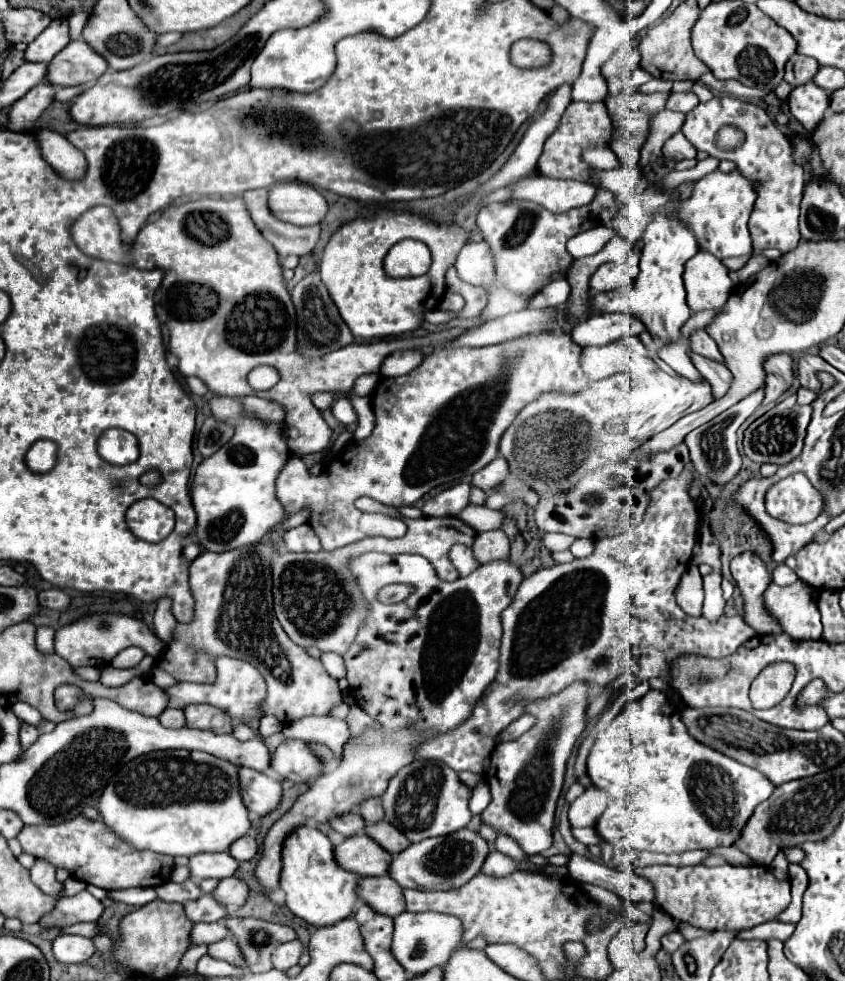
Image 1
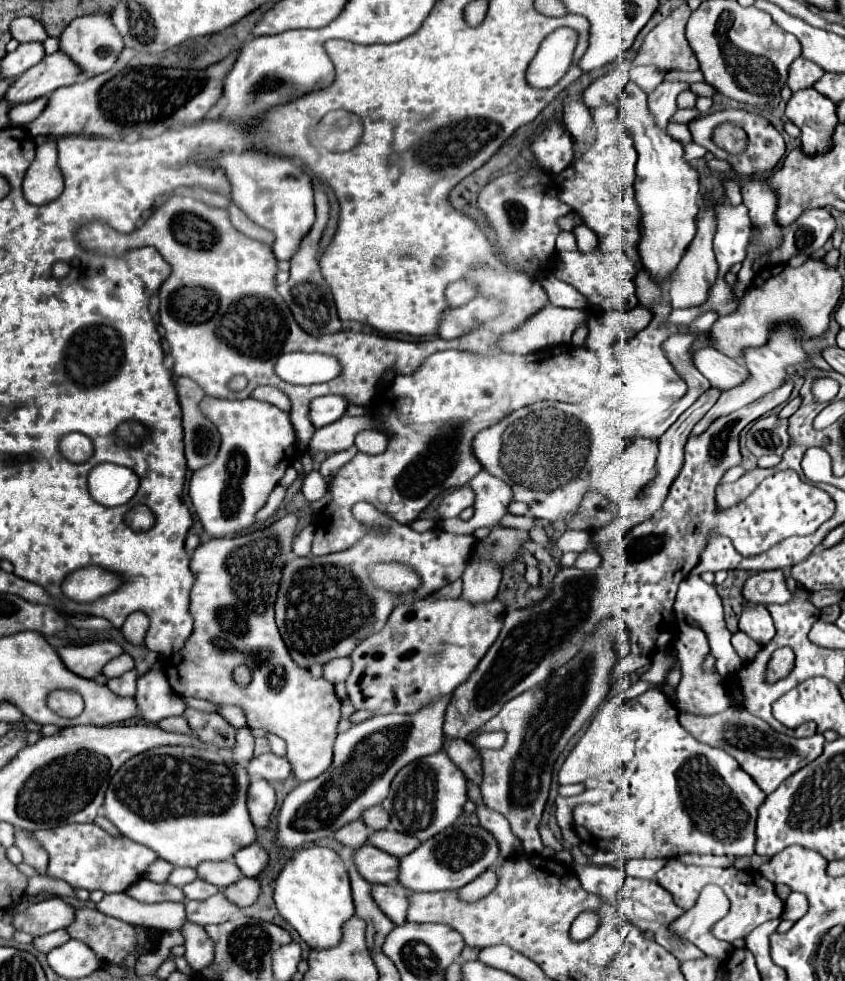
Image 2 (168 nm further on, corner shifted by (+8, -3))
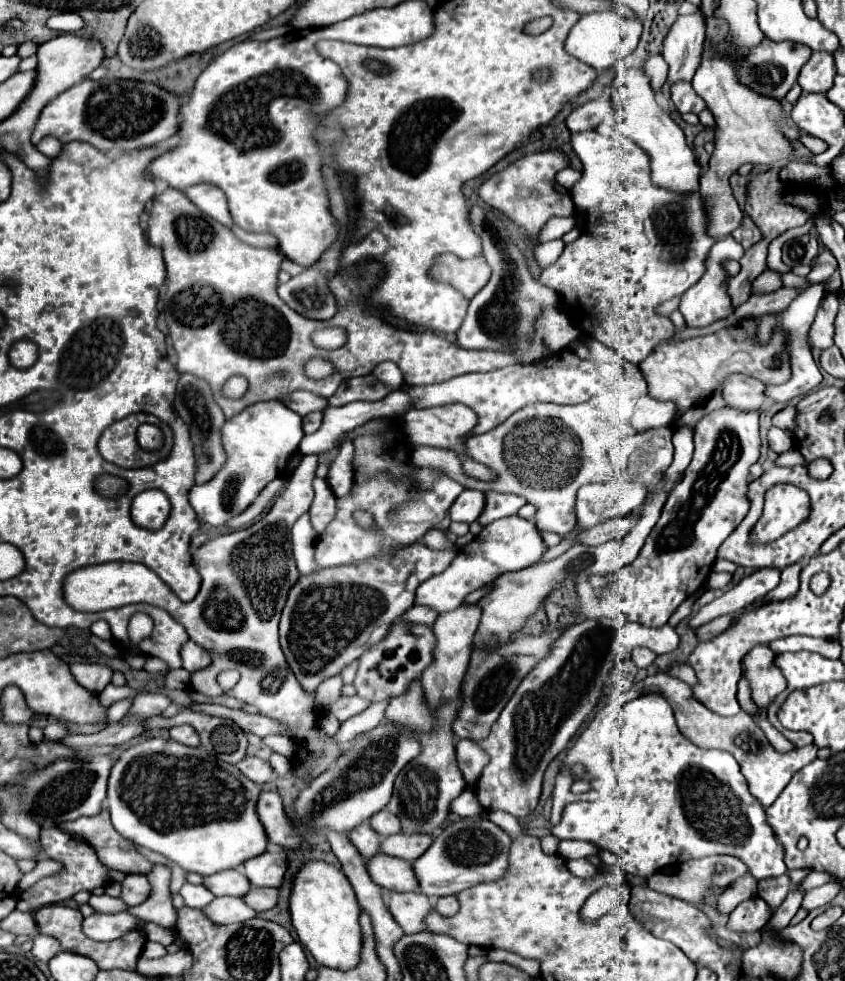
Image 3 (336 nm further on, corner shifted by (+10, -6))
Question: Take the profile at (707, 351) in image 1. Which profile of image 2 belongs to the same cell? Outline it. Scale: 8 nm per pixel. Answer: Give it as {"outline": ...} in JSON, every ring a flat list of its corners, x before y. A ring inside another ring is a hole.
{"outline":[[707,346,703,350,695,350,693,362,695,362,697,370,711,382,711,388,729,390,729,388,745,382,749,376,749,372,743,364,727,358,725,354,717,352,711,346]]}

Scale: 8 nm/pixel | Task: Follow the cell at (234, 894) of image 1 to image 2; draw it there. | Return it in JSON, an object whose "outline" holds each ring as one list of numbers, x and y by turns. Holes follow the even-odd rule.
{"outline":[[243,876,239,882,223,888,223,894,227,894,229,902,235,902,235,906,251,906,257,896,259,896,259,882,255,882,255,878,247,878]]}

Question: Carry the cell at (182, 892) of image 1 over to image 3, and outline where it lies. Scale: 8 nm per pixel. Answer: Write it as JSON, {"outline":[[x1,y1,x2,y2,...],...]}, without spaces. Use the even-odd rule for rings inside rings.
{"outline":[[127,875,125,881,121,883,123,891,121,891,121,899,133,907,133,905,139,905,141,901,145,901,151,893,151,885,147,881,145,875]]}

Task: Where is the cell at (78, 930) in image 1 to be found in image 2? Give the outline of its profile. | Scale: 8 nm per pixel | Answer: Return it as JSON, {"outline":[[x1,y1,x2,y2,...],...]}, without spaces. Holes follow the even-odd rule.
{"outline":[[55,930,55,932,49,932,49,934,45,934,45,936,35,938,33,944,35,944,35,948,37,948,39,952,47,954,49,950,53,950,53,948,65,944,69,938,71,938,71,936,67,934,67,930]]}

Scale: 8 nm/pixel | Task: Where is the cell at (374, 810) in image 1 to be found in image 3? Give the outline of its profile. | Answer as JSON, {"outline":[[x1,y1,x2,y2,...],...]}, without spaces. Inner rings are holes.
{"outline":[[387,809,375,813,369,819,369,823,381,837,389,837,389,835,395,835,401,831,401,821,397,821,397,817,393,817,393,813,389,813]]}

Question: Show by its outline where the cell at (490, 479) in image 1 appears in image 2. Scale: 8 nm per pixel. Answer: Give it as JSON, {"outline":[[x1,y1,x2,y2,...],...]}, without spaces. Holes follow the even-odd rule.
{"outline":[[481,470,471,482,471,490,475,492,475,516,471,520,451,518,443,520,441,526,453,534,473,534,477,528,495,526,501,516,507,512,509,502,513,500,511,488,487,470]]}

